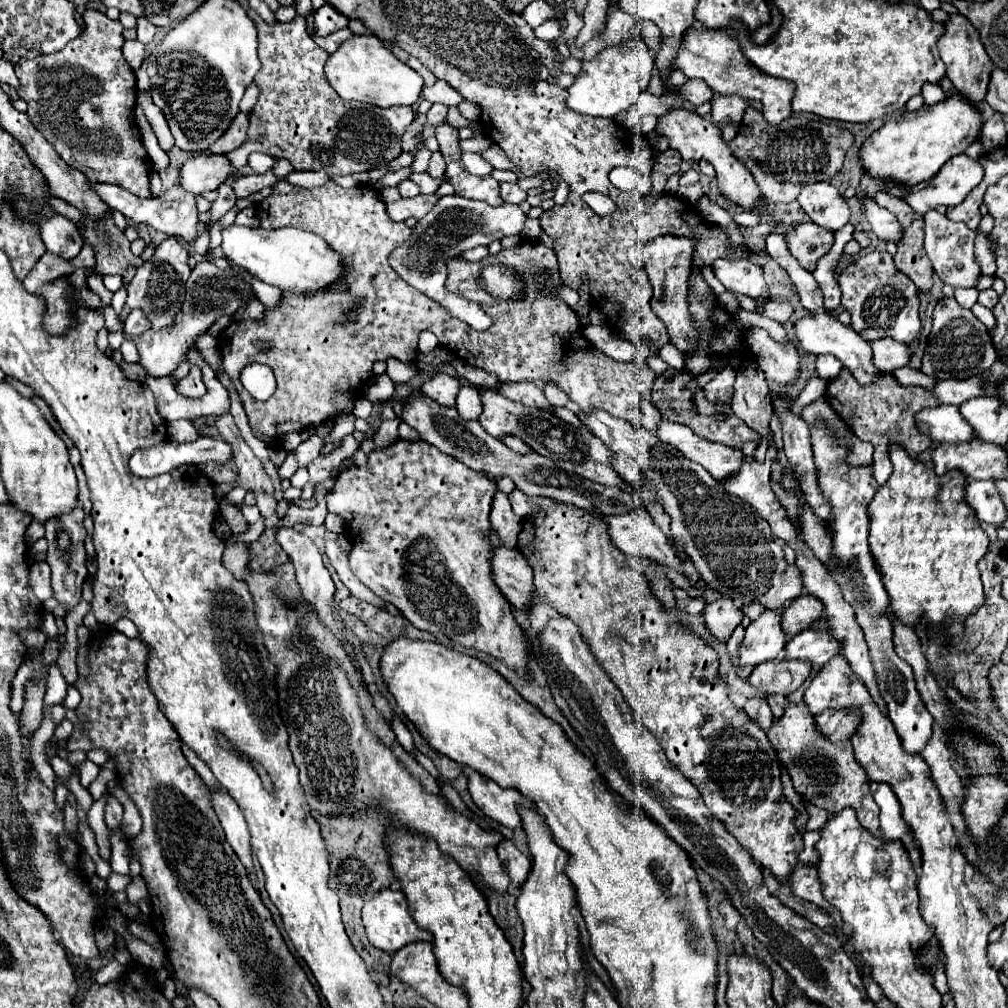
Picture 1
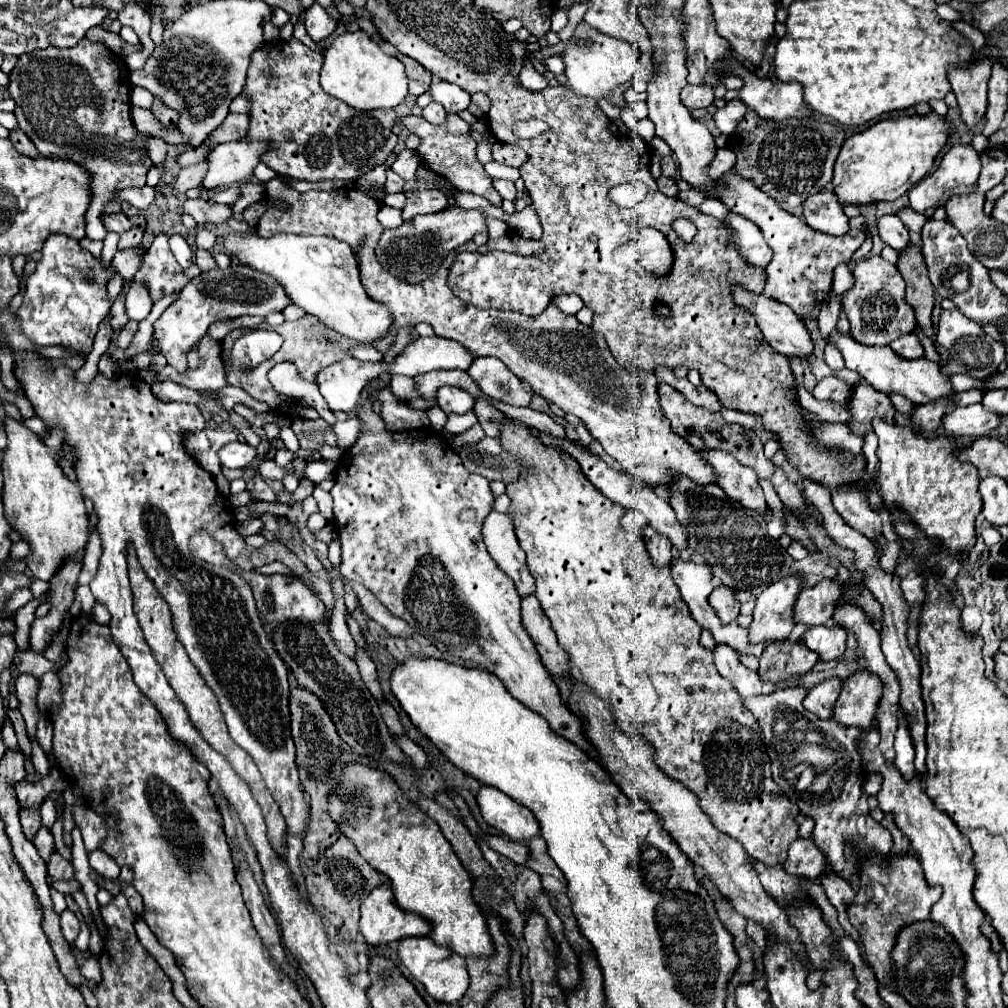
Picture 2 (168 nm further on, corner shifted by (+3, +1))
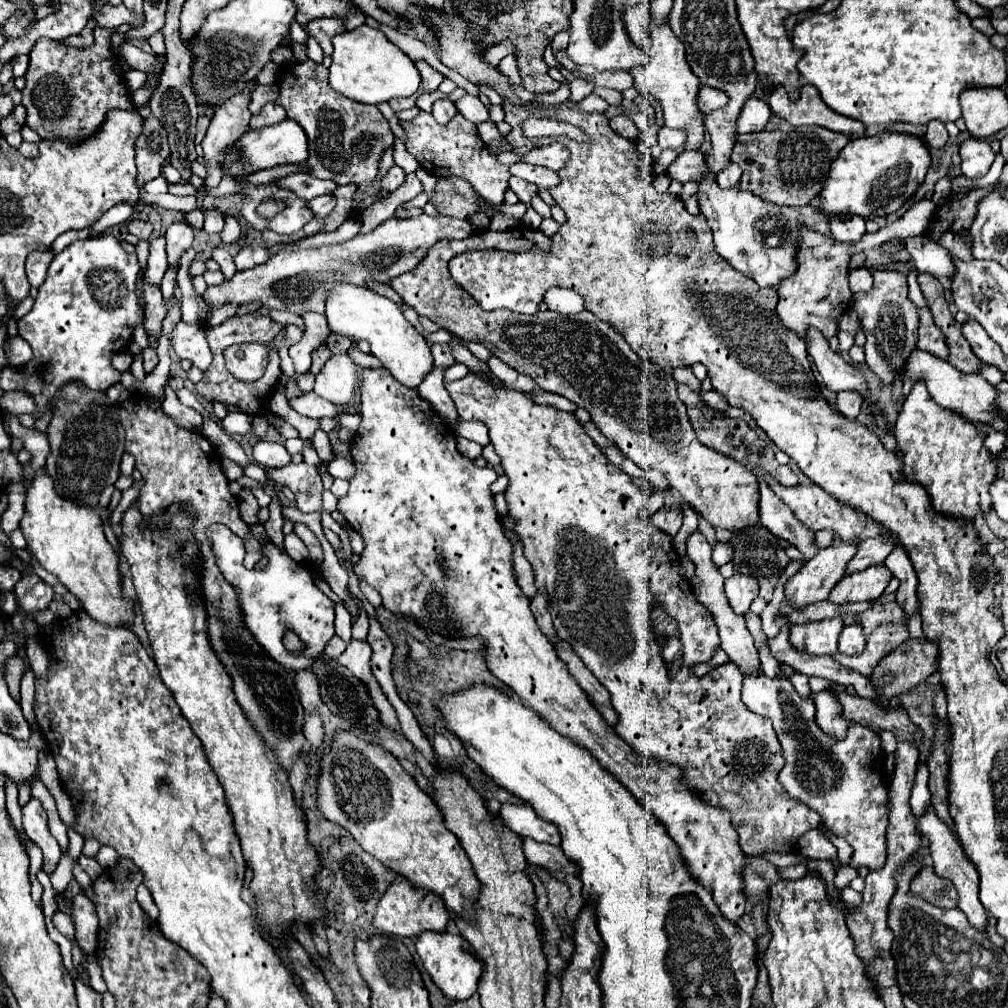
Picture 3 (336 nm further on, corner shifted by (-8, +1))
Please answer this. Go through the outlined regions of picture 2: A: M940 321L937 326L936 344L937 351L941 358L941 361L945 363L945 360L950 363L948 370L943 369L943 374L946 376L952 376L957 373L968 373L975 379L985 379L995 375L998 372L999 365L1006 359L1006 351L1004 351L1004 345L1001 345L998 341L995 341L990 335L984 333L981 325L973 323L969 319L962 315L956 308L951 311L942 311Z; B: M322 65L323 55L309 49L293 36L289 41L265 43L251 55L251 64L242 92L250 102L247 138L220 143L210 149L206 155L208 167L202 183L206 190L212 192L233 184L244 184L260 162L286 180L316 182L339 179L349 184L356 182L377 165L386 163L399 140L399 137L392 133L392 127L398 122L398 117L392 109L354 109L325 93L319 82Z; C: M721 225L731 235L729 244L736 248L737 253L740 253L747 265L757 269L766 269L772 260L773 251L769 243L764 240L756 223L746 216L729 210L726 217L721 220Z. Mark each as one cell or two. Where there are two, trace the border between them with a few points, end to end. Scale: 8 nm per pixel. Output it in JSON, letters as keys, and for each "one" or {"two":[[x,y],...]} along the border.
{"A":"one","B":{"two":[[246,138],[253,141],[266,141],[268,143],[268,149],[260,157],[261,161]]},"C":"one"}

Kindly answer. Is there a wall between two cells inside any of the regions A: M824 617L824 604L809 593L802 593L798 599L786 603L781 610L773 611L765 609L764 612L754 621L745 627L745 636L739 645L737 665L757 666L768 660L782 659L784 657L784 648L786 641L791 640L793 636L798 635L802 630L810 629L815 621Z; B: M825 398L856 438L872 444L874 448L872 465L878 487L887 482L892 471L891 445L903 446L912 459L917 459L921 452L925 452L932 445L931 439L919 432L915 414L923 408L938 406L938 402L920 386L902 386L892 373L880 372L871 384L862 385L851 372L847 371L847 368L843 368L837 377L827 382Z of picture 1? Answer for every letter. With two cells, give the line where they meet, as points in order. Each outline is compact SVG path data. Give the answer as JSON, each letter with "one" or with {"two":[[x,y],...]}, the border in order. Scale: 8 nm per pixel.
{"A":{"two":[[781,610],[780,627],[786,640]]},"B":"one"}

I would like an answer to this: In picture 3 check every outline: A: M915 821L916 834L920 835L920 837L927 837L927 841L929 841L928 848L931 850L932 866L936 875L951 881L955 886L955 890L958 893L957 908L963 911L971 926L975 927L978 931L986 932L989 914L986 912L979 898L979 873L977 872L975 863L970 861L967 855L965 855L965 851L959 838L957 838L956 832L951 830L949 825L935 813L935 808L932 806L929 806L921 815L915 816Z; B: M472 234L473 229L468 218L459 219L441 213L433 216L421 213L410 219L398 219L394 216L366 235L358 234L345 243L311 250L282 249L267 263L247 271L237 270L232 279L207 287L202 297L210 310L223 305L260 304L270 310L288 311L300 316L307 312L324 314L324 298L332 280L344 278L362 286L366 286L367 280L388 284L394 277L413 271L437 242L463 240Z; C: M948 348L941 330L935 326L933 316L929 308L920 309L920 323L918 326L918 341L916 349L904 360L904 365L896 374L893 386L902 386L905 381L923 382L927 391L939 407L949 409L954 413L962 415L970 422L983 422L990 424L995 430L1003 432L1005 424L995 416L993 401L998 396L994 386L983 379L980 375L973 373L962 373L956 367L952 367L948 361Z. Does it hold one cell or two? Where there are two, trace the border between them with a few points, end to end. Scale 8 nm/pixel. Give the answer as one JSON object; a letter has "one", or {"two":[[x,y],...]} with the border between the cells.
{"A":"one","B":"one","C":{"two":[[916,348],[931,354],[945,359]]}}

